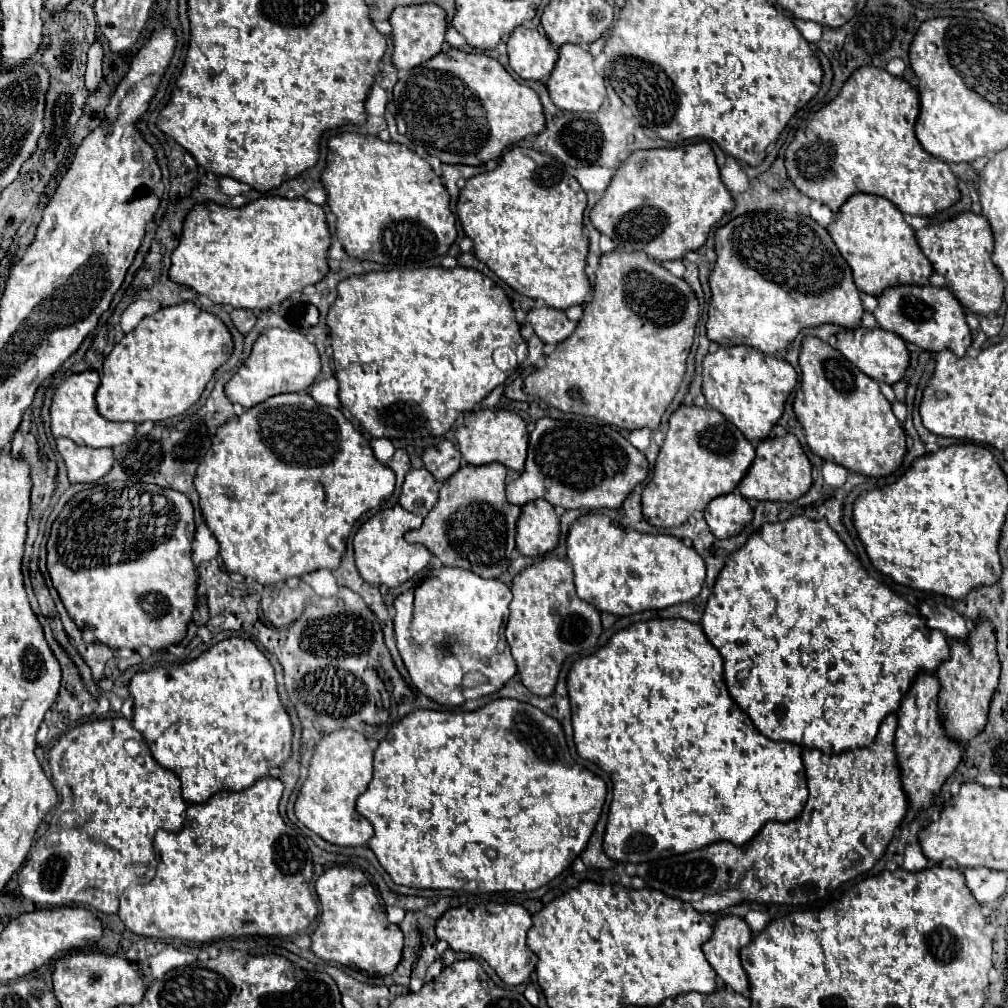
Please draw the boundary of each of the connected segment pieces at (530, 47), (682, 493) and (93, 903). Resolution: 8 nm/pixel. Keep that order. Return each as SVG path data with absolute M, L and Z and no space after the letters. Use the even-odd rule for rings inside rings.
M515 28L507 40L507 52L511 68L525 80L547 80L557 62L557 50L537 28Z
M681 406L669 418L669 430L659 450L653 478L641 494L643 516L657 528L685 524L693 512L705 510L713 498L733 492L753 460L755 448L723 414L713 408Z
M123 716L83 722L63 734L49 750L49 766L51 780L61 796L61 802L51 818L45 838L41 836L35 842L29 852L29 860L19 870L21 894L37 904L85 904L105 914L115 914L119 910L119 896L127 886L147 884L155 878L159 864L159 856L153 848L155 832L159 828L183 828L187 802L181 796L181 782L175 772L159 766L159 762L151 756L151 750L141 732L135 730L133 724ZM61 780L67 782L69 790L61 790Z

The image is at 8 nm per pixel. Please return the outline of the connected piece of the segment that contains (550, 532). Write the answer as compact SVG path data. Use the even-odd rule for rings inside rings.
M545 500L529 502L521 508L517 522L517 550L523 556L545 556L557 548L561 536L559 516Z

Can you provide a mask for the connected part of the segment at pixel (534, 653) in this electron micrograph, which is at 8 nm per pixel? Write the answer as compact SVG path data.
M561 558L539 560L513 578L513 586L511 586L513 602L509 604L511 614L509 614L505 636L511 646L511 654L517 662L523 686L537 696L551 696L555 692L555 684L559 680L559 672L561 672L565 658L593 650L603 632L599 610L577 596L573 578L575 578L575 574L573 574L571 564Z

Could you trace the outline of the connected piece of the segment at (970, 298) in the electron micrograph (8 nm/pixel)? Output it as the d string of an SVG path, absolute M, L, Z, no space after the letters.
M965 212L949 222L931 224L915 234L923 254L929 258L935 272L947 278L949 290L957 296L963 308L981 316L995 314L1001 308L1005 294L1005 280L991 260L995 236L989 222L983 216Z

